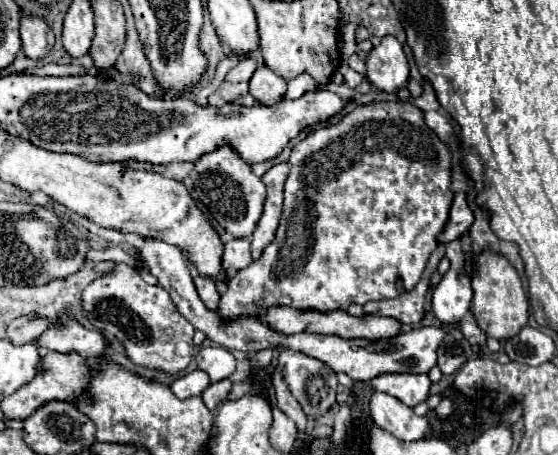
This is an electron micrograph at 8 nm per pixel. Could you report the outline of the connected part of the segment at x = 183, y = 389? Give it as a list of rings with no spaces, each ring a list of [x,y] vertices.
[[[196,369],[196,371],[188,373],[188,375],[178,377],[178,379],[172,383],[170,389],[172,389],[172,393],[174,393],[178,399],[188,399],[188,397],[200,397],[200,395],[206,391],[208,385],[210,385],[208,375],[206,375],[204,371],[200,371],[200,369]]]

